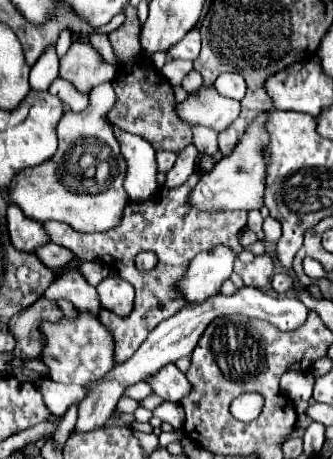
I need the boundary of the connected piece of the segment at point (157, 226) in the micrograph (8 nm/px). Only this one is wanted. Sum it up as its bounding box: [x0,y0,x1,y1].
[44,177,246,363]

